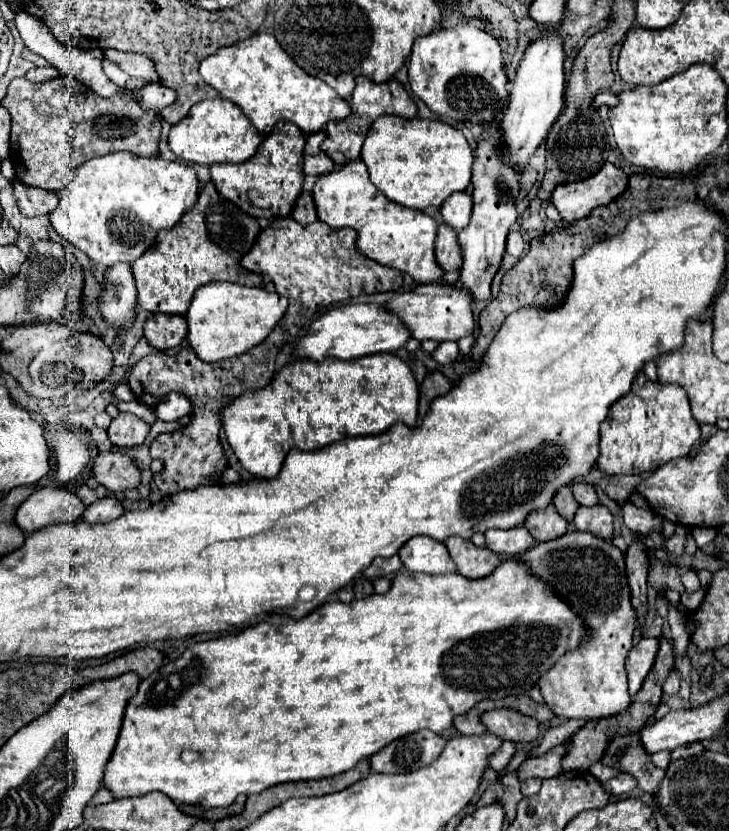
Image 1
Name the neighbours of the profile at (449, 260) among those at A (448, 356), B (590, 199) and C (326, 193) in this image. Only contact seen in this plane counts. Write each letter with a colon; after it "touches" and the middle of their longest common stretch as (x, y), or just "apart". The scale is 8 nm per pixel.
A: apart
B: apart
C: touches (435, 254)

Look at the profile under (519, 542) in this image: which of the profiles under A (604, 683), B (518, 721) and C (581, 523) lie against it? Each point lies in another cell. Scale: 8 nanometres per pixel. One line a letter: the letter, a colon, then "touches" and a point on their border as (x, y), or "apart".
A: touches (518, 553)
B: apart
C: apart

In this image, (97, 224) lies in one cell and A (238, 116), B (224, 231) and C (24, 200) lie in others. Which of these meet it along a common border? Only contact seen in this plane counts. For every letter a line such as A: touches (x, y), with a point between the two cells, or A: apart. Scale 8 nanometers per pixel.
A: touches (183, 161)
B: touches (169, 227)
C: touches (57, 203)

